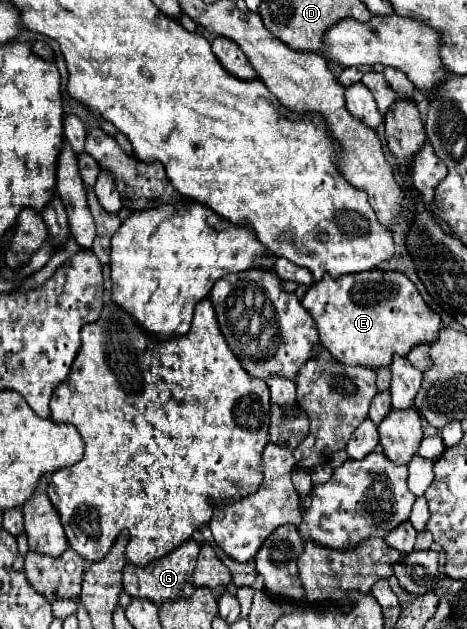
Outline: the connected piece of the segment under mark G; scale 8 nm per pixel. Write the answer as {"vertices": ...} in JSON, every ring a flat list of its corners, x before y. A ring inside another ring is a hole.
{"vertices":[[187,540,181,546,177,546,171,554,157,558,147,566,135,566,129,562,123,570,123,590,133,598,147,598,155,604,161,604,165,600,189,598,193,594,191,574,197,562,197,554,199,554,199,544,195,540]]}

